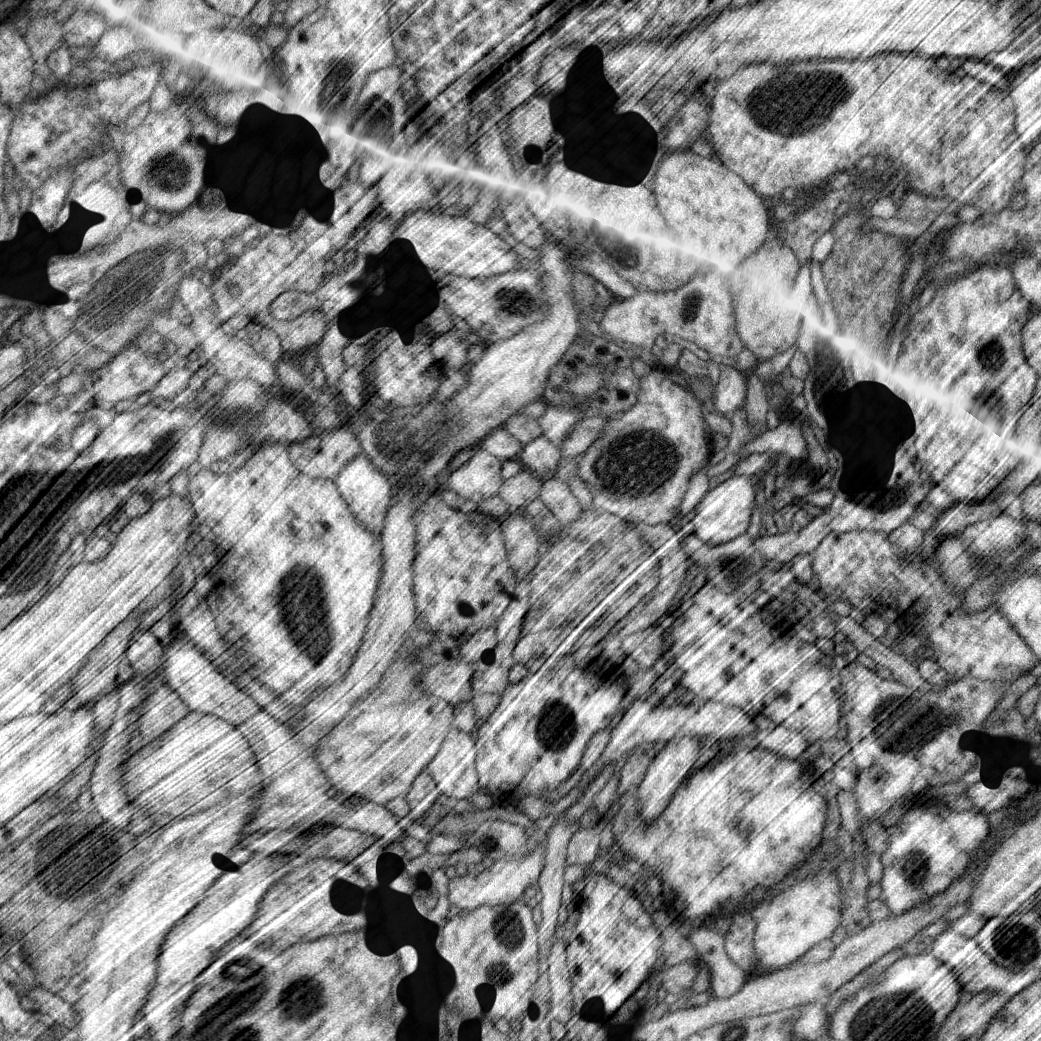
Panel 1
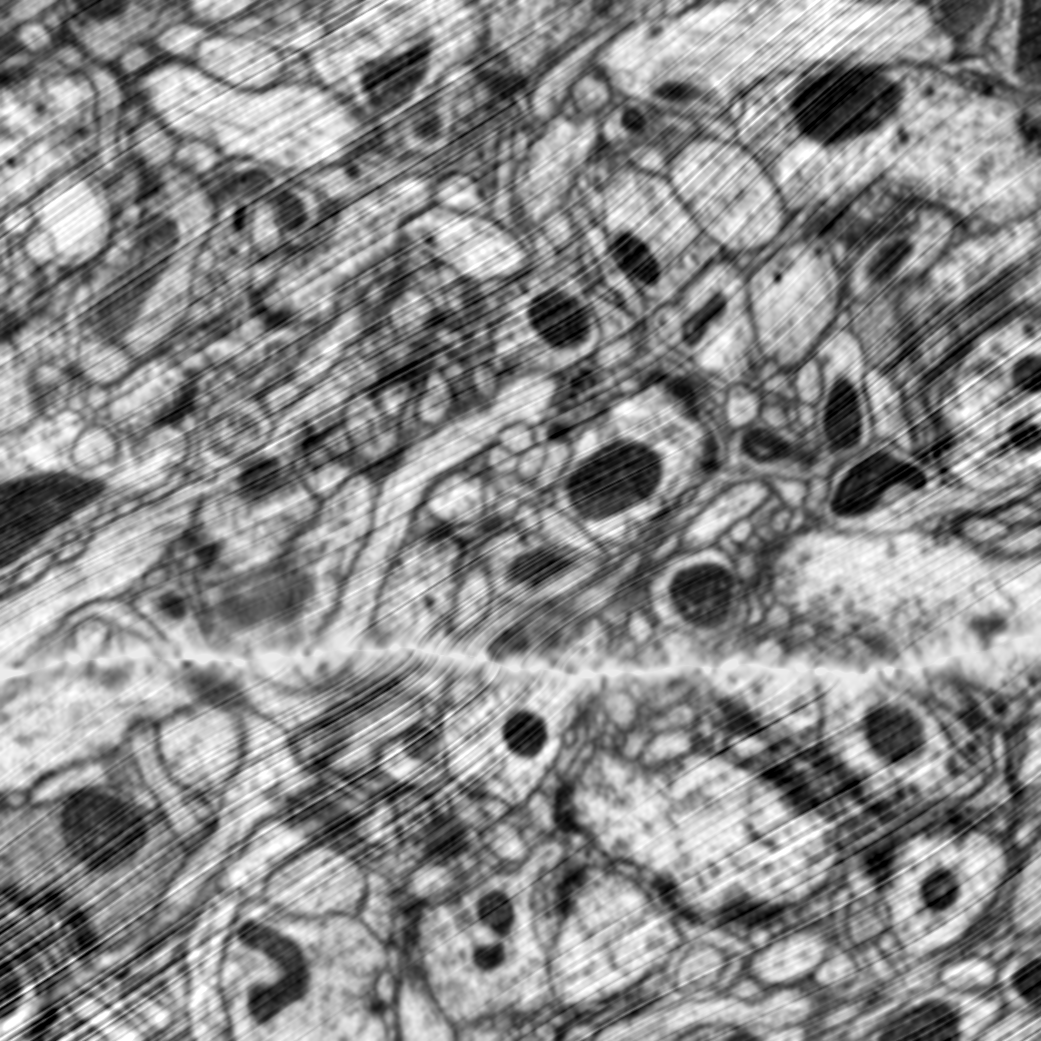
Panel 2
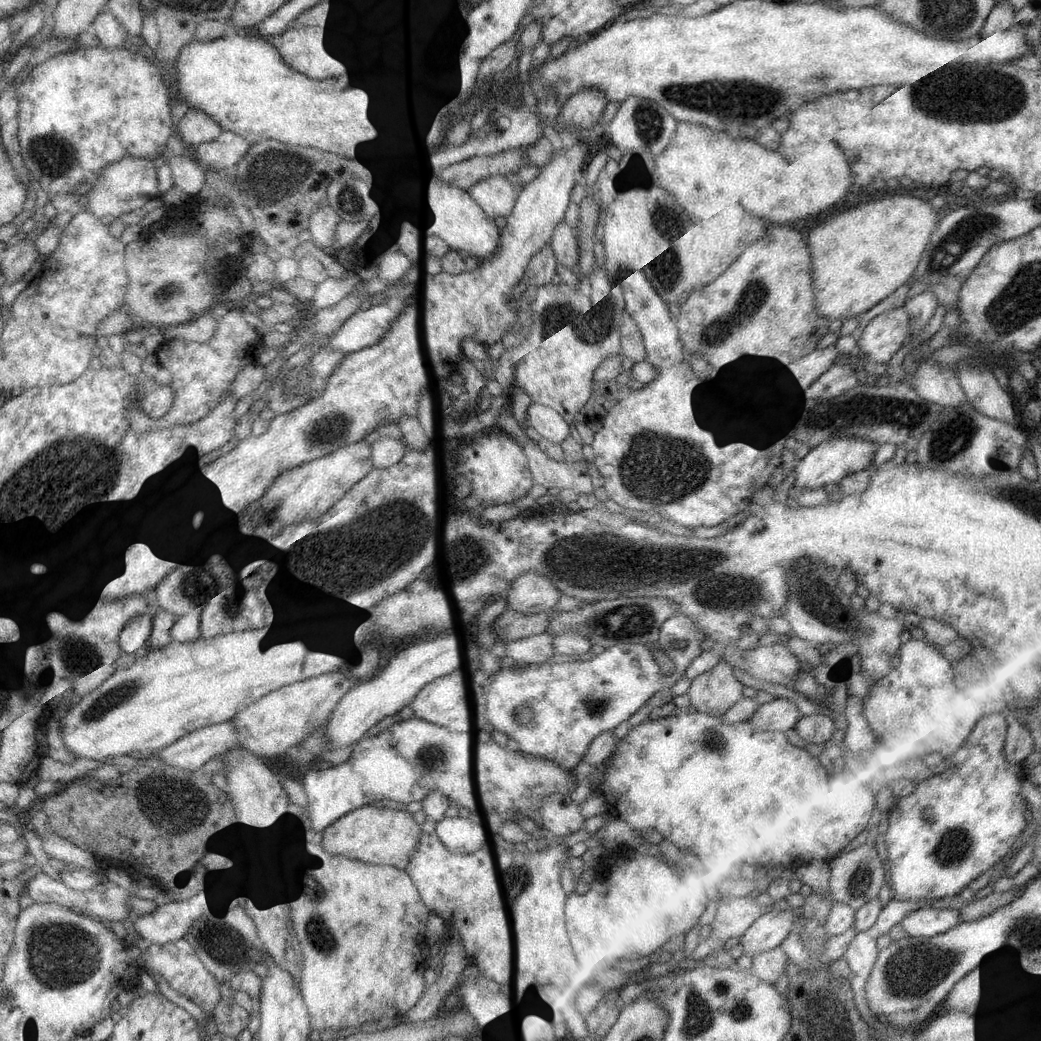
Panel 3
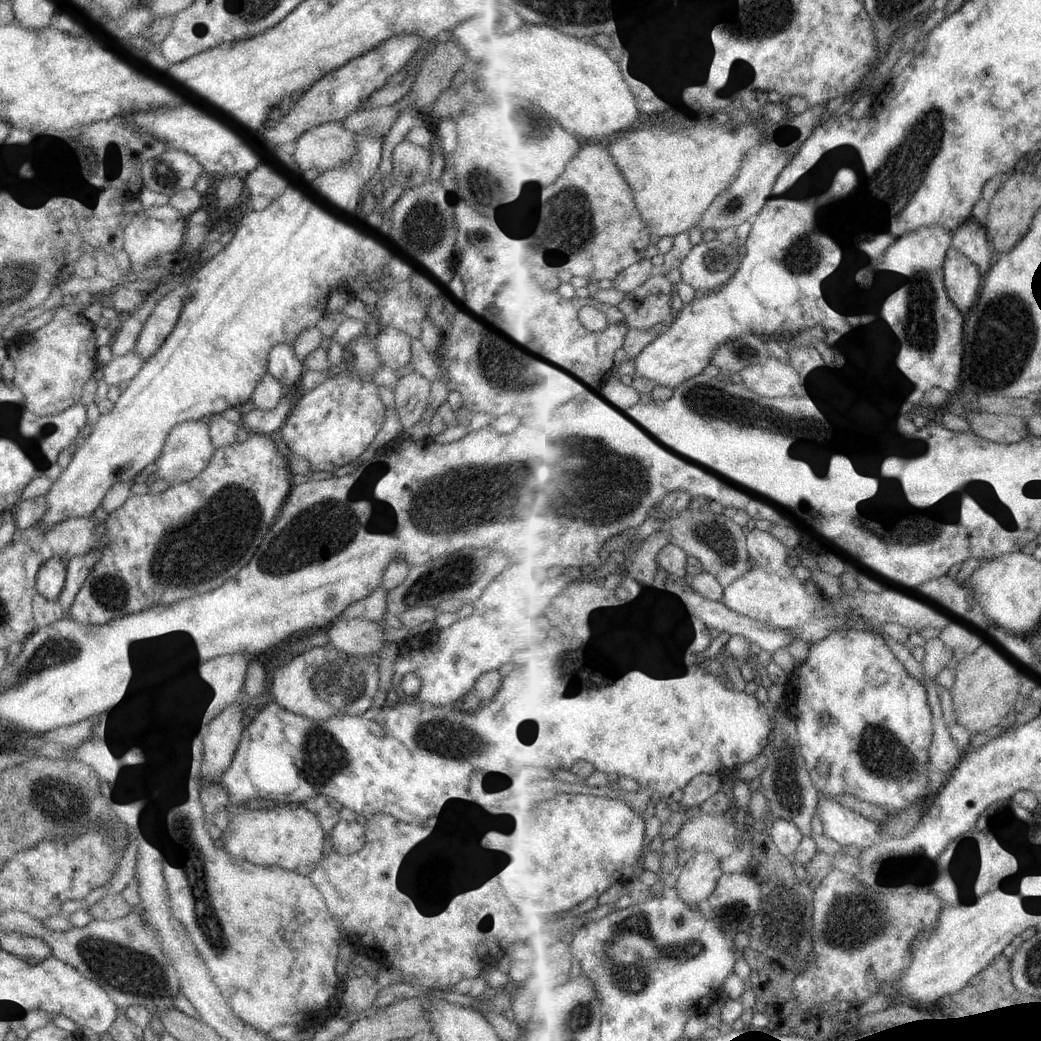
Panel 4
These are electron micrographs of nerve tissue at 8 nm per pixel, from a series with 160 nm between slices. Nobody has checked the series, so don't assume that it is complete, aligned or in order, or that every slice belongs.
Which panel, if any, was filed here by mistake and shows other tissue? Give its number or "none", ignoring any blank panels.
none

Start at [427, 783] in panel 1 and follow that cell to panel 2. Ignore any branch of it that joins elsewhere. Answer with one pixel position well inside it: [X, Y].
[378, 828]

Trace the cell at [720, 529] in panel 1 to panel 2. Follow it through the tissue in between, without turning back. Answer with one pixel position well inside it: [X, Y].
[741, 500]

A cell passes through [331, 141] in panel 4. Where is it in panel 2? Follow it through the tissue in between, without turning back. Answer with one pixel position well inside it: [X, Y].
[463, 194]

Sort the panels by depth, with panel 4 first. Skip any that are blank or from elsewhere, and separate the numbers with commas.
4, 3, 2, 1

